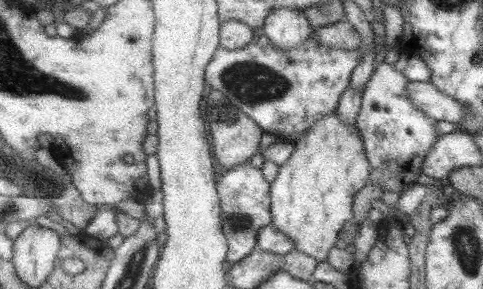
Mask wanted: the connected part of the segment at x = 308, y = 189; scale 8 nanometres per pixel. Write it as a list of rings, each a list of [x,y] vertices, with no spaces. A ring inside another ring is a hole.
[[[334,112],[326,117],[322,118],[315,125],[310,128],[310,131],[306,133],[305,136],[300,138],[297,142],[297,148],[292,154],[292,157],[278,169],[278,174],[275,180],[271,183],[271,214],[273,215],[272,224],[276,229],[288,236],[294,244],[296,244],[296,250],[302,252],[308,256],[314,257],[318,263],[328,260],[330,256],[330,251],[335,247],[336,241],[340,239],[340,235],[344,230],[346,221],[352,217],[352,199],[354,199],[354,193],[357,193],[361,187],[365,186],[365,183],[369,181],[369,175],[372,173],[372,169],[369,167],[369,160],[366,159],[364,147],[362,147],[362,140],[359,136],[357,127],[354,123],[345,123],[343,119],[340,119],[340,116],[337,112]]]

